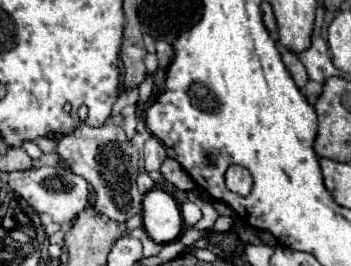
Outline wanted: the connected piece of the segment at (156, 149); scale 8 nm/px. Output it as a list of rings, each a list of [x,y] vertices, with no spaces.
[[[150,137],[144,143],[144,163],[146,163],[146,171],[158,171],[164,159],[166,159],[166,147],[156,137]]]

